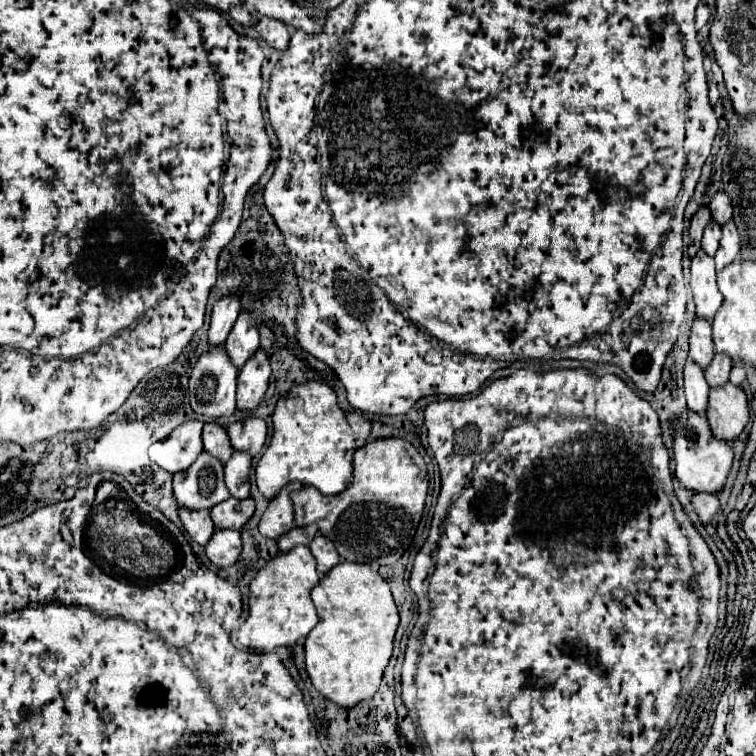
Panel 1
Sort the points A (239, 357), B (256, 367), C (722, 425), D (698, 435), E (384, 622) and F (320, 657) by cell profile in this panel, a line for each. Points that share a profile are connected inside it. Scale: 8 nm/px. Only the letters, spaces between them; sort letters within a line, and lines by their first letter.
A
B
C
D
E F

